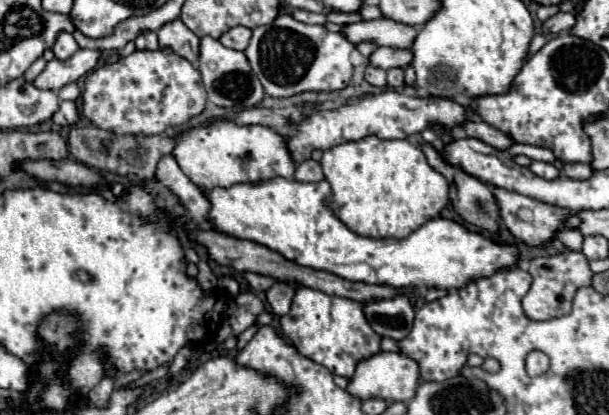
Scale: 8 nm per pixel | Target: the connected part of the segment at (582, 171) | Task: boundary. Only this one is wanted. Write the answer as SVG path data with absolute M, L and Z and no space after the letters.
M564 163L562 173L570 179L588 179L592 175L592 167L584 163Z

